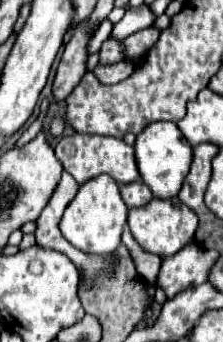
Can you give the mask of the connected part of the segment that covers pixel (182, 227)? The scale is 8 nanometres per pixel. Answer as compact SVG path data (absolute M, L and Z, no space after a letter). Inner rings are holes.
M153 197L149 203L143 207L133 207L129 209L129 219L127 225L135 237L135 241L149 253L155 253L159 257L169 257L175 255L179 249L191 243L195 231L197 231L197 215L189 211L177 197L173 199L157 199Z

